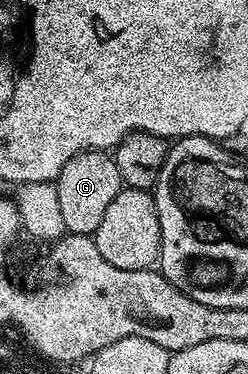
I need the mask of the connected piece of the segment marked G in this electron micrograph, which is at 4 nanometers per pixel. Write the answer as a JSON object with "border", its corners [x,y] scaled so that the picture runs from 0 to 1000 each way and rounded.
{"border":[[[395,398],[298,414],[298,425],[282,425],[266,447],[250,447],[218,492],[234,511],[234,545],[250,561],[262,615],[359,628],[383,626],[395,596],[411,596],[411,575],[427,575],[427,553],[444,553],[460,521],[476,521],[492,503],[464,417]]]}

